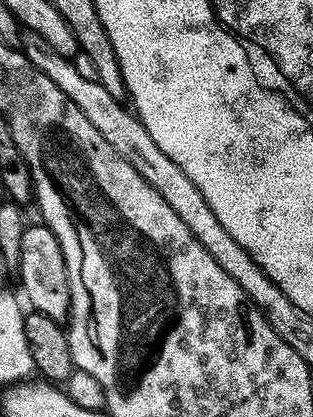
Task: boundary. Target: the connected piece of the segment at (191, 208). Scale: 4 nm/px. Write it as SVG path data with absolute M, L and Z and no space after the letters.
M27 28L22 30L21 50L27 60L39 72L49 77L77 105L81 113L89 118L89 123L101 133L105 141L113 145L115 152L125 157L133 165L133 169L141 173L141 177L144 177L149 185L157 189L166 204L177 213L177 217L189 226L189 231L201 241L205 249L209 250L210 256L217 261L221 269L229 275L231 271L259 270L260 267L249 257L248 251L242 249L241 245L234 241L225 227L217 220L216 214L209 209L208 202L202 197L200 190L189 181L188 175L181 167L161 151L160 146L153 141L153 137L149 135L148 130L132 110L128 108L126 110L120 100L110 96L98 80L88 81L81 76L77 72L74 60L61 57L55 49L45 43L45 37L38 36L34 31Z

